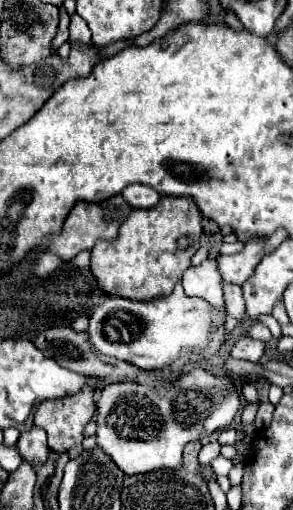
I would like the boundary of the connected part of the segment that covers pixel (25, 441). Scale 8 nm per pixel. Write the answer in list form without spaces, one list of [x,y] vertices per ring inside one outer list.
[[[32,427],[32,431],[28,431],[28,433],[22,433],[16,447],[18,447],[22,461],[28,461],[32,467],[44,465],[50,455],[44,431],[36,429],[36,427]]]

